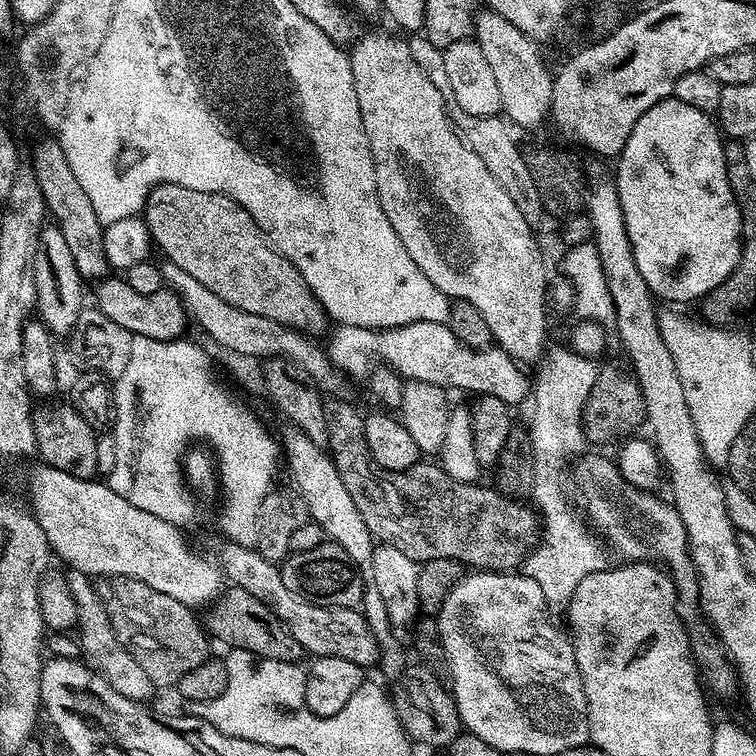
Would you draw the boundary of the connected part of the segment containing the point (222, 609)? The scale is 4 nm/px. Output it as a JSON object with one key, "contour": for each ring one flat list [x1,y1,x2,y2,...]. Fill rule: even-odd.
{"contour":[[229,587,216,597,207,612,208,617,205,615,202,623,209,637,213,641,221,640,222,643,228,644,229,649,241,648,264,660,274,662,300,664,305,659,305,650,298,646,298,642,294,642,294,634,290,634,283,622,265,604,258,602,254,594,246,594,246,590]]}

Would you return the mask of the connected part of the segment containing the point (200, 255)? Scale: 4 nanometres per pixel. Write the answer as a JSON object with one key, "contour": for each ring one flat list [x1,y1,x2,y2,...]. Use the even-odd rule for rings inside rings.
{"contour":[[159,184,144,204,142,219,150,230,153,245,165,256,163,259,167,263,186,270,194,282,202,282,206,290,218,294,218,298,230,302,230,306,238,306,249,314,262,314,262,318,270,318,270,322,278,322,312,338,319,337,319,332,325,331,324,307,318,298,314,298,293,264,268,243,264,231,256,225,254,218,250,218,247,210,230,197,217,192,190,190,186,186]]}

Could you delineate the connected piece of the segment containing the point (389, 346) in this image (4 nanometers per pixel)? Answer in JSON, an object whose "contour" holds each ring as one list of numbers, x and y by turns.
{"contour":[[414,322,401,328,359,328,336,324,333,332,327,333,326,355,337,373,360,380,373,371,374,362,388,365,405,381,430,382,443,389,461,388,476,396,502,398,509,406,517,406,529,399,530,380,524,377,525,369,510,354,498,346,478,349,466,346,454,338,447,323]]}

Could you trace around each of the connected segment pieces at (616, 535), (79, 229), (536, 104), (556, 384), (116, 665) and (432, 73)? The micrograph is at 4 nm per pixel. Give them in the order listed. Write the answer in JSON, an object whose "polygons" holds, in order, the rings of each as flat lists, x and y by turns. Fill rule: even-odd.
{"polygons":[[[581,455,575,465,580,496,584,499,583,515,587,523,599,533,603,543,613,553,616,551,621,556,621,561,655,564,672,577,676,587,676,612,688,630,692,658,706,683,707,691,716,696,732,696,735,692,737,695,736,670,700,608,700,576,692,561,686,526,682,526,678,510,672,507,667,499,659,500,658,497,652,496,656,494,635,488,633,484,625,484,619,463,615,459,607,460,604,456,588,455]],[[59,139,40,140,32,148,32,176,38,182,38,190,42,190,44,206,49,217,54,219,54,226,62,230,62,238,66,238,66,246,70,246,70,254,74,258,74,266,78,266,78,274,86,282,99,282,109,275,106,262,106,250,102,247,104,225,98,222,98,214,94,214,94,205,86,198,86,190,78,183,74,170,70,170,70,162,66,162,66,154,62,150]],[[487,10,477,11,474,17,474,39,498,82,503,115,517,129,536,128,543,120,547,121,552,110,553,73,548,72,534,41,516,26,510,26,508,20]],[[549,347,539,368,540,373,536,380,534,376,534,391,530,396,532,421,527,421,526,427,528,437,532,439,534,462,534,486,530,500,542,517,542,531,536,547,524,559,522,572,538,582,549,609,553,613,563,613,570,598,574,598,574,590,578,590,578,582,609,567,609,553,601,537,579,515,576,517,572,513,568,496,564,493,564,471,568,463,570,468,578,454,585,451,581,416,587,396,595,384,598,364,595,359,580,356,571,347]],[[75,570,67,573,70,594,74,594,74,606,78,606,78,618,74,629,75,635,80,635,80,648,85,652,87,663,95,668,107,680,118,694,137,702,151,701,154,685,150,677,134,662,130,650,118,642,118,634,114,634,114,626,110,626,110,614,106,614,106,606,102,606,102,598,98,594,93,577]],[[423,34,409,35,407,41,414,62,418,62,422,74,426,74,426,78,430,78,430,82,437,88,438,94,442,94,442,102,446,106,448,116,452,119,452,125,456,131,460,133,460,139,464,141,464,145,470,150,474,150,474,154,478,154,478,158,482,158,486,170,490,170,490,174,494,174,494,182,498,182,498,186,502,186,502,190,506,190,506,194,510,194,514,206,518,206,518,210,522,210,522,218,526,218,528,224,535,225,536,219,542,216,544,207,538,198,538,189,534,187,534,178,530,178,530,166,526,166,526,158,521,145,516,145,516,140,512,137,513,129,510,127,509,121,500,116,466,114,466,110,462,110,462,106,458,106,458,102,454,99,454,90,450,90,450,77,446,74,444,49,435,48]]]}

